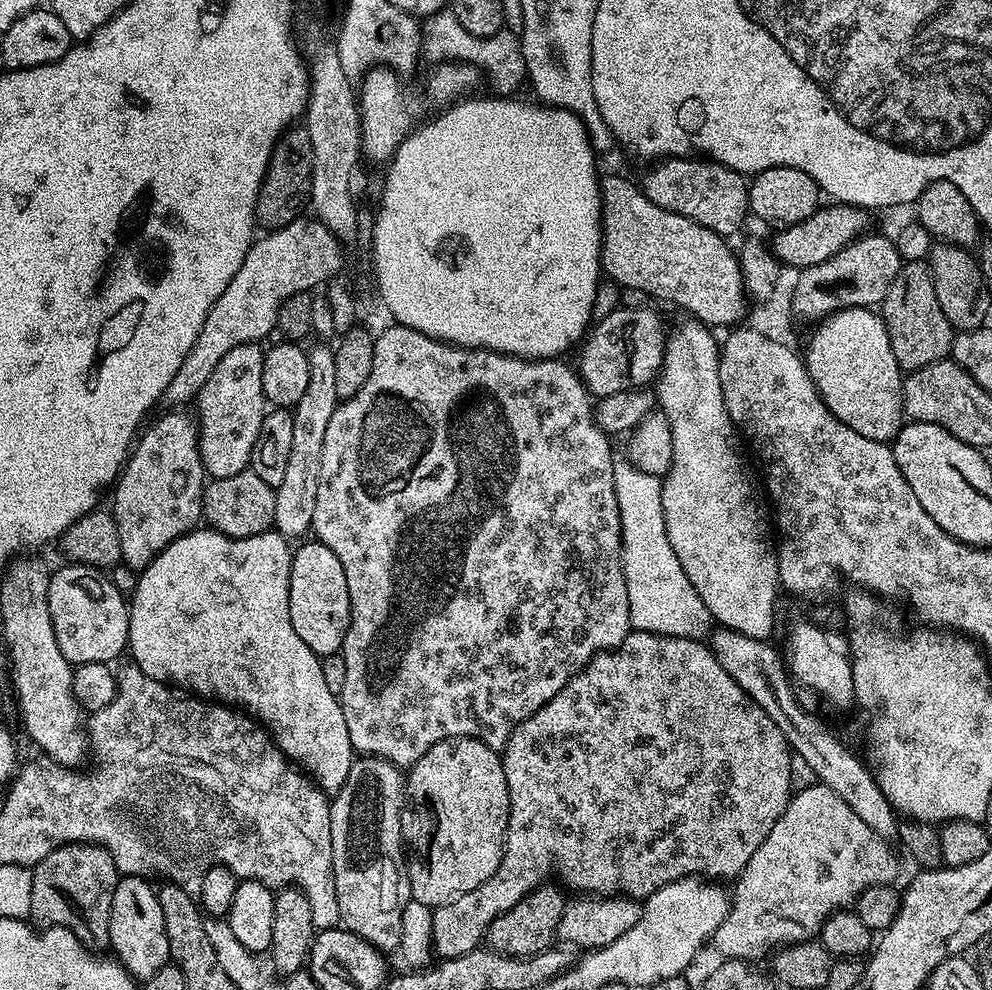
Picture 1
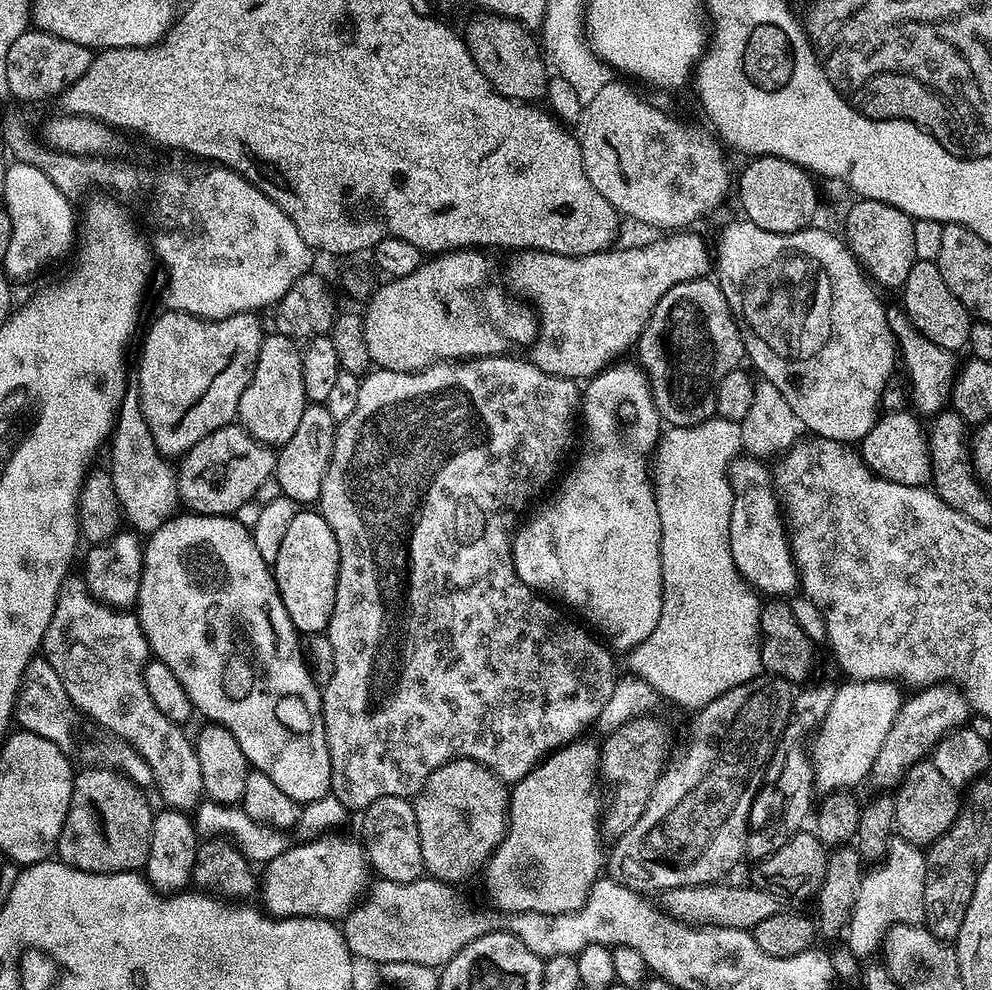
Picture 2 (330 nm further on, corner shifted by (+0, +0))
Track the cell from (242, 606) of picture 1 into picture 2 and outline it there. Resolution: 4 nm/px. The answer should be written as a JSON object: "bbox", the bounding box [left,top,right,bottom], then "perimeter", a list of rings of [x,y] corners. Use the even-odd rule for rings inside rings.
{"bbox":[135,514,332,805],"perimeter":[[[195,514],[173,515],[160,528],[147,537],[142,548],[144,565],[142,566],[142,578],[140,589],[136,599],[135,611],[140,618],[140,625],[144,631],[144,637],[148,643],[149,653],[155,659],[166,662],[171,672],[177,676],[178,682],[182,682],[182,690],[190,698],[193,709],[205,717],[205,721],[221,724],[238,738],[238,746],[242,746],[242,754],[246,754],[249,765],[255,771],[266,774],[271,778],[285,794],[297,800],[300,805],[313,804],[323,796],[329,795],[332,790],[332,771],[330,770],[330,750],[326,742],[326,730],[324,729],[324,709],[322,707],[322,692],[312,680],[308,672],[308,666],[304,663],[302,640],[296,627],[290,622],[290,614],[286,614],[286,606],[278,594],[278,586],[273,569],[258,554],[258,546],[254,546],[249,525],[240,524],[232,516],[198,516]]]}

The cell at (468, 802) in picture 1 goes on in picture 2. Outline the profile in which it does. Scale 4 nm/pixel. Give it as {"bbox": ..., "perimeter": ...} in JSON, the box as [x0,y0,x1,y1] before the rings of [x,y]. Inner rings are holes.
{"bbox":[414,758,509,886],"perimeter":[[[463,758],[451,760],[438,766],[438,770],[431,772],[422,790],[414,797],[425,873],[429,877],[443,880],[453,886],[459,885],[459,880],[474,875],[476,871],[477,875],[487,865],[508,828],[509,795],[505,781],[500,780],[489,768],[482,766],[477,760]]]}

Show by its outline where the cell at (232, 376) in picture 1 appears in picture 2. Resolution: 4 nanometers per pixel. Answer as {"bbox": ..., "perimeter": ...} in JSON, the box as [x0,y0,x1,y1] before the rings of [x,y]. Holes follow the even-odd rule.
{"bbox":[238,331,306,446],"perimeter":[[[273,331],[265,335],[258,350],[258,362],[250,378],[250,386],[240,399],[238,423],[253,436],[259,444],[279,446],[290,442],[298,421],[302,419],[302,410],[306,406],[304,387],[302,386],[302,348],[295,339]]]}

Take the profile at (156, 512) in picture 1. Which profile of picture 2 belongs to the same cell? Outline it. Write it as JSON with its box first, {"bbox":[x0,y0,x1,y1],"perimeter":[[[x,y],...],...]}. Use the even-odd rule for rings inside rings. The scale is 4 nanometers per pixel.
{"bbox":[134,310,266,458],"perimeter":[[[164,310],[164,313],[157,318],[156,322],[149,328],[148,333],[144,336],[144,350],[140,354],[140,369],[135,369],[134,380],[138,385],[140,393],[140,409],[146,418],[146,426],[152,435],[152,441],[157,450],[164,458],[183,457],[189,452],[195,444],[202,438],[206,438],[206,434],[214,434],[214,430],[218,430],[222,426],[233,423],[237,419],[240,411],[240,399],[246,390],[246,386],[250,386],[250,378],[254,374],[254,366],[258,362],[258,350],[260,344],[264,341],[266,332],[265,329],[260,329],[259,315],[252,312],[243,312],[237,316],[231,316],[225,320],[203,320],[194,314],[186,314],[185,312],[173,312],[171,310]]]}

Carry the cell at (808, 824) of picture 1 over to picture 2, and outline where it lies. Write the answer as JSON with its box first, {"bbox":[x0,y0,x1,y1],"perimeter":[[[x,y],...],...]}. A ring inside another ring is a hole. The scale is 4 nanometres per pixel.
{"bbox":[870,685,969,790],"perimeter":[[[933,685],[909,696],[900,705],[900,712],[894,718],[889,733],[874,758],[870,780],[876,783],[880,790],[895,789],[910,770],[910,766],[925,759],[947,732],[953,732],[969,723],[968,700],[954,686]]]}

